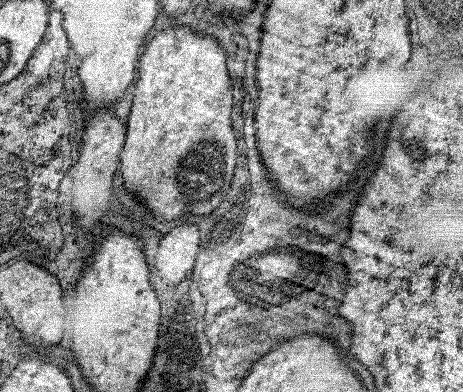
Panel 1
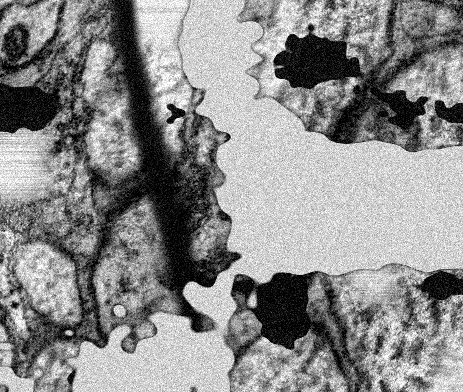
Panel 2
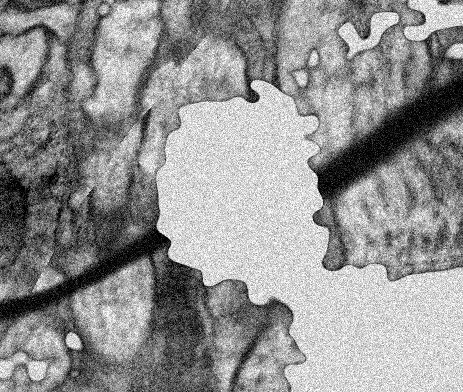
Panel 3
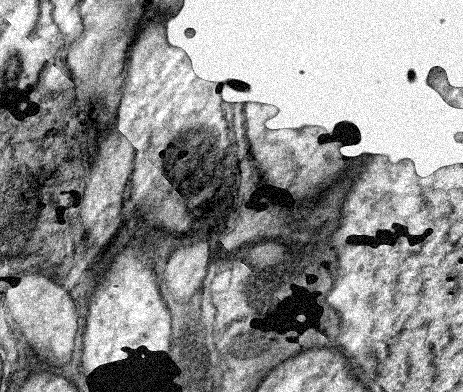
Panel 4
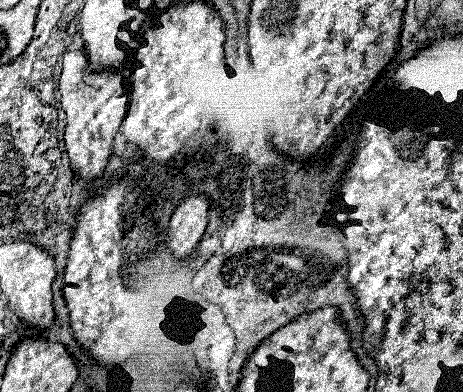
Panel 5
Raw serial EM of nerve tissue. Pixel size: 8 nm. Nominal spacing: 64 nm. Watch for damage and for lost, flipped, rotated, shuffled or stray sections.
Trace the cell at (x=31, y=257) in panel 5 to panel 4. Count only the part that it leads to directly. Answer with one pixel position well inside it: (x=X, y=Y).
(x=47, y=315)

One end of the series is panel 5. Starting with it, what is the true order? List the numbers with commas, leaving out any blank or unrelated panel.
5, 2, 3, 1, 4

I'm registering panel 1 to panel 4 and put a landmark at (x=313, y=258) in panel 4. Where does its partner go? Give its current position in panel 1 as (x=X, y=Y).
(x=324, y=269)

